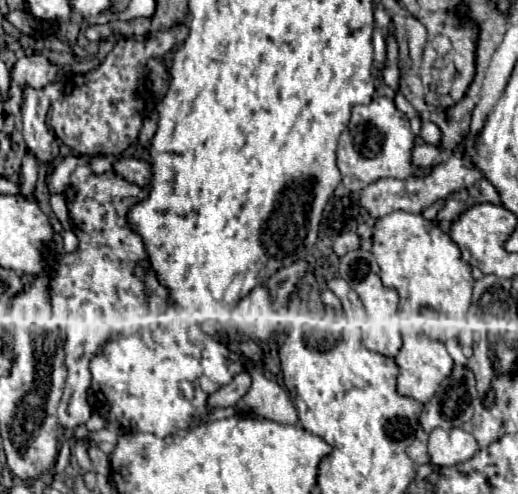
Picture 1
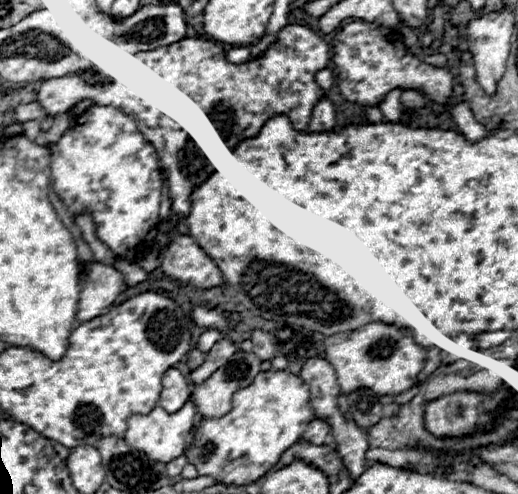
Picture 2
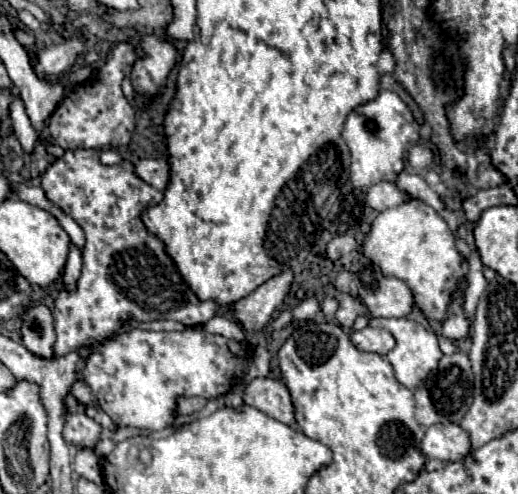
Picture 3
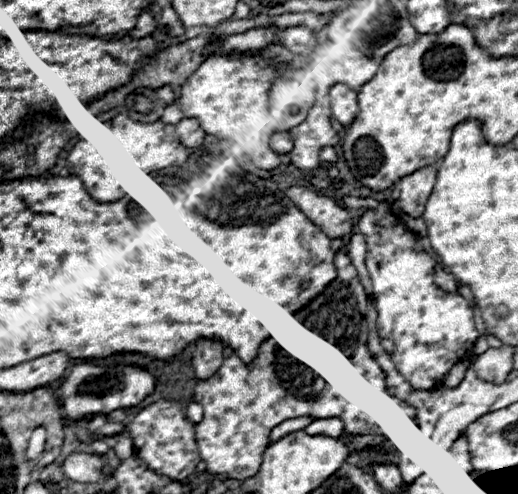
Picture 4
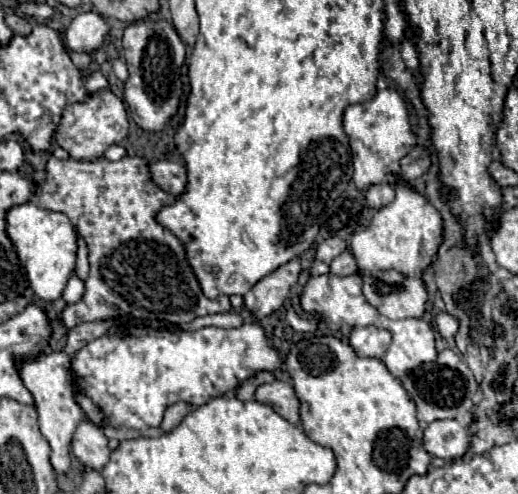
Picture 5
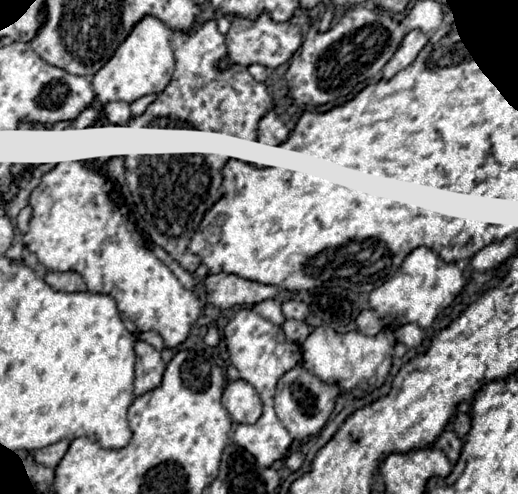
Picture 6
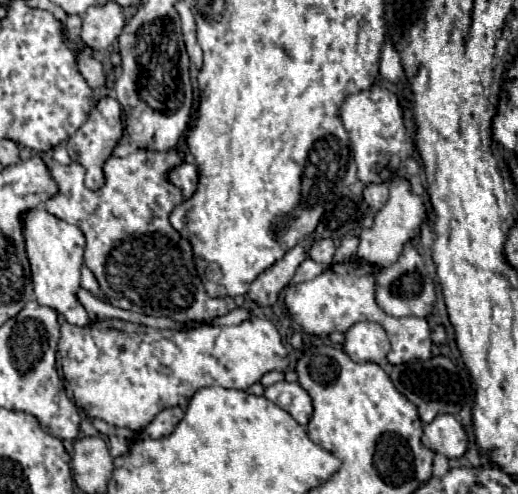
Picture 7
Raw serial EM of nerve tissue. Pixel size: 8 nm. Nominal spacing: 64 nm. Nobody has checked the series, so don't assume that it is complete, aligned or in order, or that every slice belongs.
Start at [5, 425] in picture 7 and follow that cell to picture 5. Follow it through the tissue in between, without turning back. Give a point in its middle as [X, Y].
[19, 457]

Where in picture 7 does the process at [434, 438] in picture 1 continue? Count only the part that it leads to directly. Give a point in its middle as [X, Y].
[445, 436]

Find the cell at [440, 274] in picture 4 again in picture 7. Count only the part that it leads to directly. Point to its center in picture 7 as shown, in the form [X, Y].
[164, 424]

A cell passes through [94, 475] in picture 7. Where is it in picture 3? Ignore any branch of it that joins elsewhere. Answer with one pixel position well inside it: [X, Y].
[83, 432]

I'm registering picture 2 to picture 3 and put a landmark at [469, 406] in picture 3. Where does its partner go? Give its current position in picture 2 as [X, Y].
[124, 490]

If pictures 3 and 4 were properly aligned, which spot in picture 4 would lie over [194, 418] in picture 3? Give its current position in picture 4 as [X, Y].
[450, 267]

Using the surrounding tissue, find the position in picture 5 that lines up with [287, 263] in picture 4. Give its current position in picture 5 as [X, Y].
[226, 252]

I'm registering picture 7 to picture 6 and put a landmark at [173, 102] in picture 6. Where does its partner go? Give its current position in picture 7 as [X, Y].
[98, 242]

